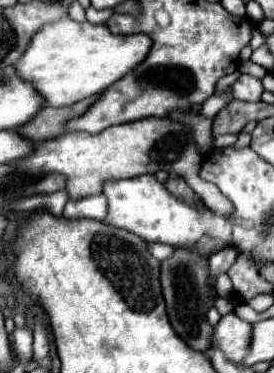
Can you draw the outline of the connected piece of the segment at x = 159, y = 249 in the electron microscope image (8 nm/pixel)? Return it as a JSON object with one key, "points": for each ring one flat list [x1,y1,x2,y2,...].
{"points":[[147,242,147,250,151,252,151,256,155,256,157,260,165,260,171,256,173,252,173,246,167,246,167,244,155,244,155,242]]}

